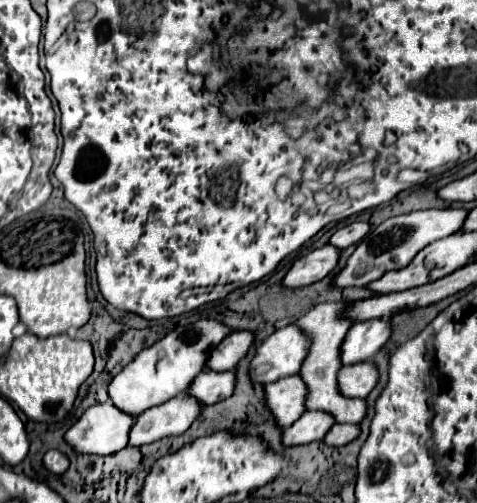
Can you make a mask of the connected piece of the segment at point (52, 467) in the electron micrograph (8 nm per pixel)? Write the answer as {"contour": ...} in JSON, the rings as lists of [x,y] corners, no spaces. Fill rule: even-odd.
{"contour":[[[49,450],[45,456],[43,456],[43,466],[53,472],[53,474],[61,474],[65,472],[65,468],[69,466],[69,460],[65,454],[61,454],[59,450]]]}

